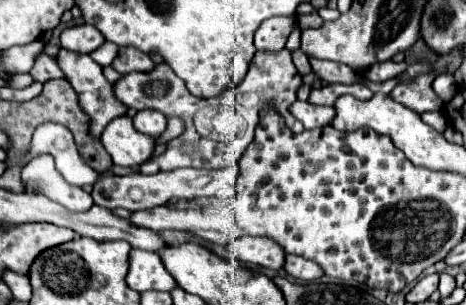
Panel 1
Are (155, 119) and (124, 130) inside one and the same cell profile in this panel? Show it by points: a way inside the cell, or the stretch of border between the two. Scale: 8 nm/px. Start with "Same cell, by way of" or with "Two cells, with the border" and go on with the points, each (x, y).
Two cells, with the border (132, 119), (134, 127), (138, 131), (140, 131), (140, 133), (145, 133), (146, 135), (153, 137), (157, 141)

